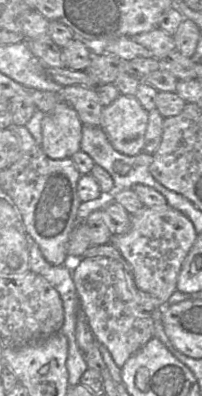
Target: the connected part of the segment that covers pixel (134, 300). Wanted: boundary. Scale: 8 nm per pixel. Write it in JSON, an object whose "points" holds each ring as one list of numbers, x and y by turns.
{"points":[[77,257,76,265,71,271,80,308,91,331,99,345,108,349,115,364,122,367,155,336,154,321,151,314,140,304,139,289,135,285,129,266,125,261,106,257]]}

